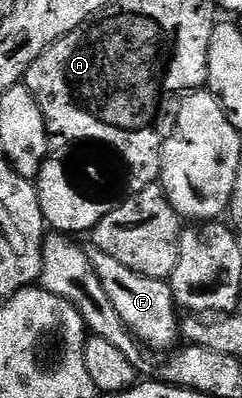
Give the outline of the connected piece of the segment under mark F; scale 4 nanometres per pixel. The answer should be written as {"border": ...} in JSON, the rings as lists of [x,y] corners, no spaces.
{"border":[[[93,246],[86,248],[86,257],[90,259],[92,270],[96,270],[96,278],[100,278],[100,286],[104,286],[104,294],[112,298],[116,314],[120,314],[127,330],[147,349],[170,350],[179,343],[180,312],[174,309],[174,292],[169,288],[171,285],[167,281],[144,278],[144,274],[128,270],[128,266],[116,262],[116,258],[111,258],[108,254],[104,254],[104,250]]]}

